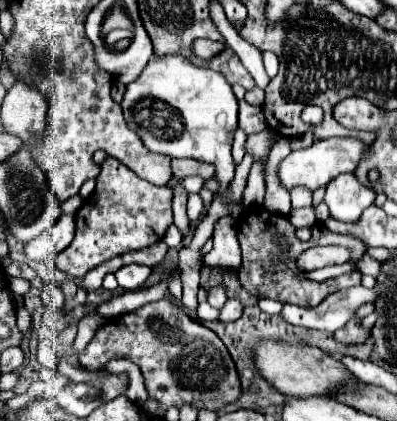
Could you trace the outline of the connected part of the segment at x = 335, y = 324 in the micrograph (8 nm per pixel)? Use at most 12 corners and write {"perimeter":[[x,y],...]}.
{"perimeter":[[363,285],[331,293],[317,307],[283,305],[291,325],[341,329],[355,309],[377,299]]}

